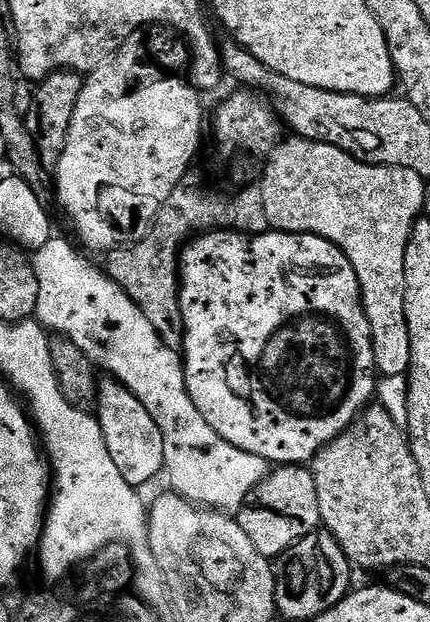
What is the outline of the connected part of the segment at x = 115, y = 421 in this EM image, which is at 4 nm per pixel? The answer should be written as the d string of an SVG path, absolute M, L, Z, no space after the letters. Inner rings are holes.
M110 376L100 381L97 417L105 436L105 444L109 448L109 456L113 456L117 472L125 476L130 486L143 488L146 482L164 473L165 440L161 436L161 428L157 428L157 420L145 412L145 404L141 404L141 400L137 400L137 396L133 396L125 384Z

